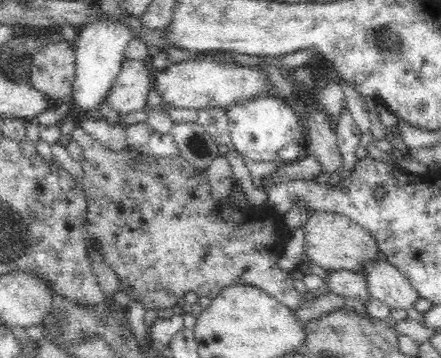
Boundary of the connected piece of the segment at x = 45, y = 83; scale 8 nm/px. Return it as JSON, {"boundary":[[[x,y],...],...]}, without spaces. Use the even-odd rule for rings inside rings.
{"boundary":[[[65,39],[53,44],[43,46],[39,52],[35,52],[29,56],[31,63],[29,64],[29,78],[27,82],[35,88],[35,91],[41,92],[44,97],[54,103],[65,101],[72,95],[72,80],[75,76],[75,51]]]}

